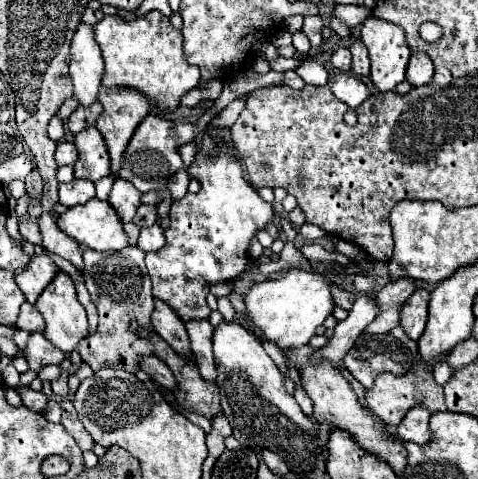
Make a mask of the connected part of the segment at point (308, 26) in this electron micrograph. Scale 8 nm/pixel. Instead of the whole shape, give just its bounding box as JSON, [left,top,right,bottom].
[303,15,323,47]

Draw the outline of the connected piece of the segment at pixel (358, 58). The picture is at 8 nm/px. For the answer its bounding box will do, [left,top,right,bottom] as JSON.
[351,41,369,75]

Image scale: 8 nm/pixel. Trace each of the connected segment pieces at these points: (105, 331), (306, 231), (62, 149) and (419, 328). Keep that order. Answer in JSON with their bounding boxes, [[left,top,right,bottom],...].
[[79,245,153,373],[299,223,325,241],[55,141,77,165],[401,289,429,341]]

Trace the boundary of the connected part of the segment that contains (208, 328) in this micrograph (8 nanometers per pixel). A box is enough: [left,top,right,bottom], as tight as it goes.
[185,319,217,381]

